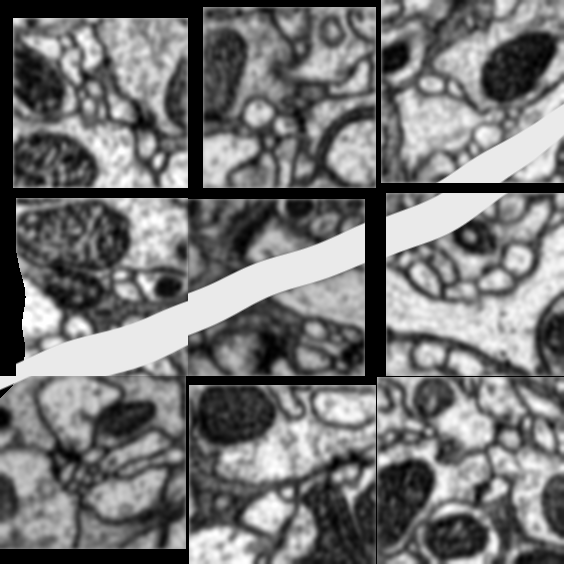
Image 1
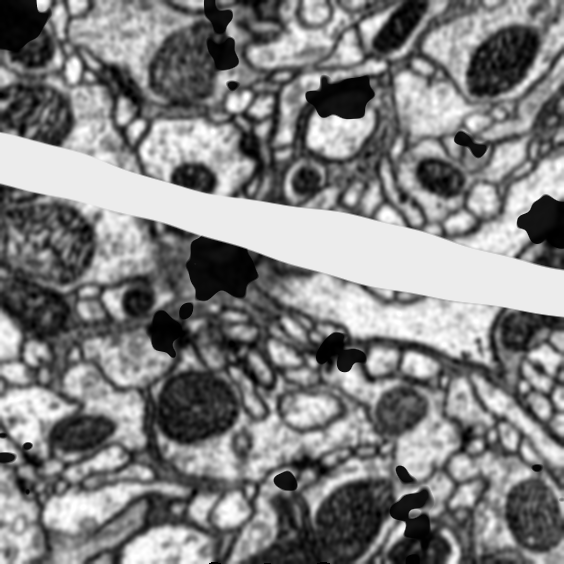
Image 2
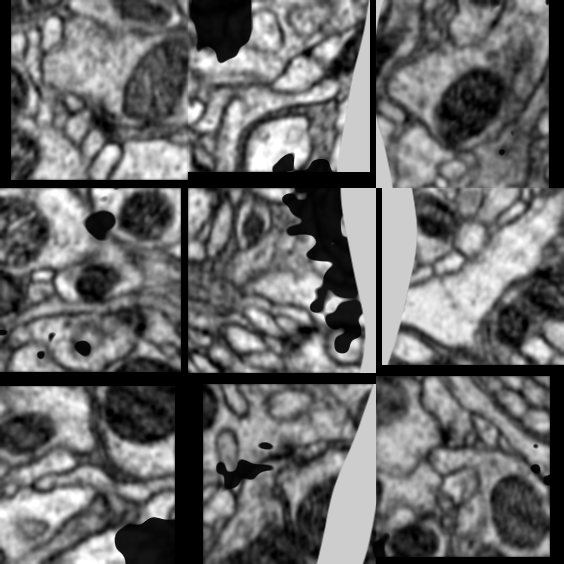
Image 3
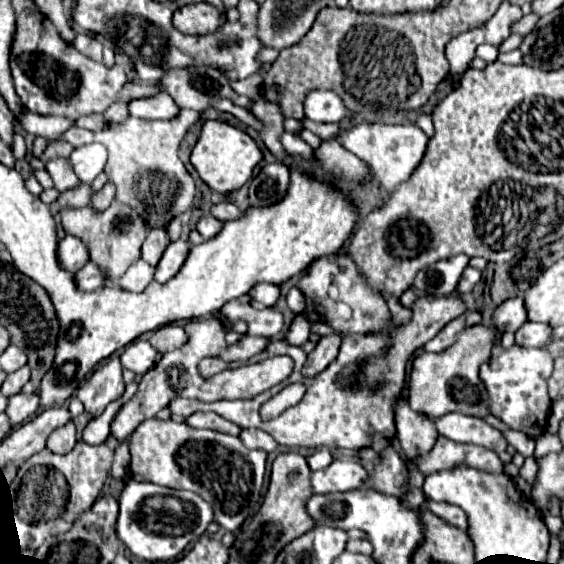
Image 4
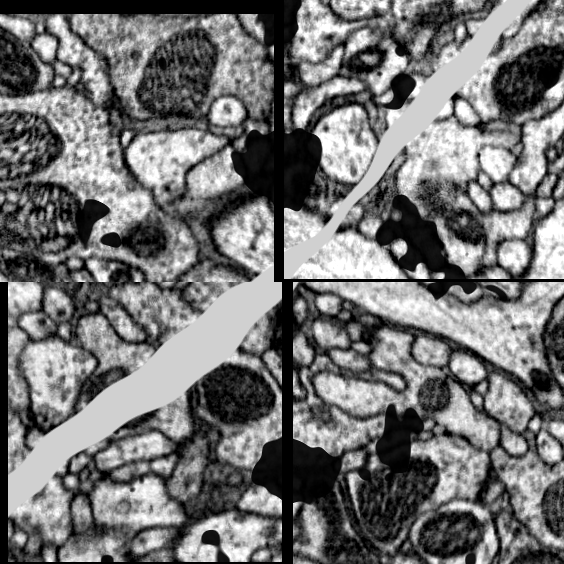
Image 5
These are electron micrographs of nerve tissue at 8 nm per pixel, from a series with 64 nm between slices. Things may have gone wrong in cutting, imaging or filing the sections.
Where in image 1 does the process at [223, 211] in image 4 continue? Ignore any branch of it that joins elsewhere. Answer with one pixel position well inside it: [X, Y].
[318, 228]

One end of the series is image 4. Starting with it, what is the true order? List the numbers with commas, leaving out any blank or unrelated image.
4, 5, 1, 2, 3

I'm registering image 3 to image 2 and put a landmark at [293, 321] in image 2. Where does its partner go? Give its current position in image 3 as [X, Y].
[258, 308]

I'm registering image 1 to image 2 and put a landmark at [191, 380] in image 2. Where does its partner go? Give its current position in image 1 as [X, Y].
[226, 389]

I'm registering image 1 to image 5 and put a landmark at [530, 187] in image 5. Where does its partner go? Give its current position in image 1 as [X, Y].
[543, 197]

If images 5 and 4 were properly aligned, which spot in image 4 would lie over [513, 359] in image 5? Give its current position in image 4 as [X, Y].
[97, 346]

